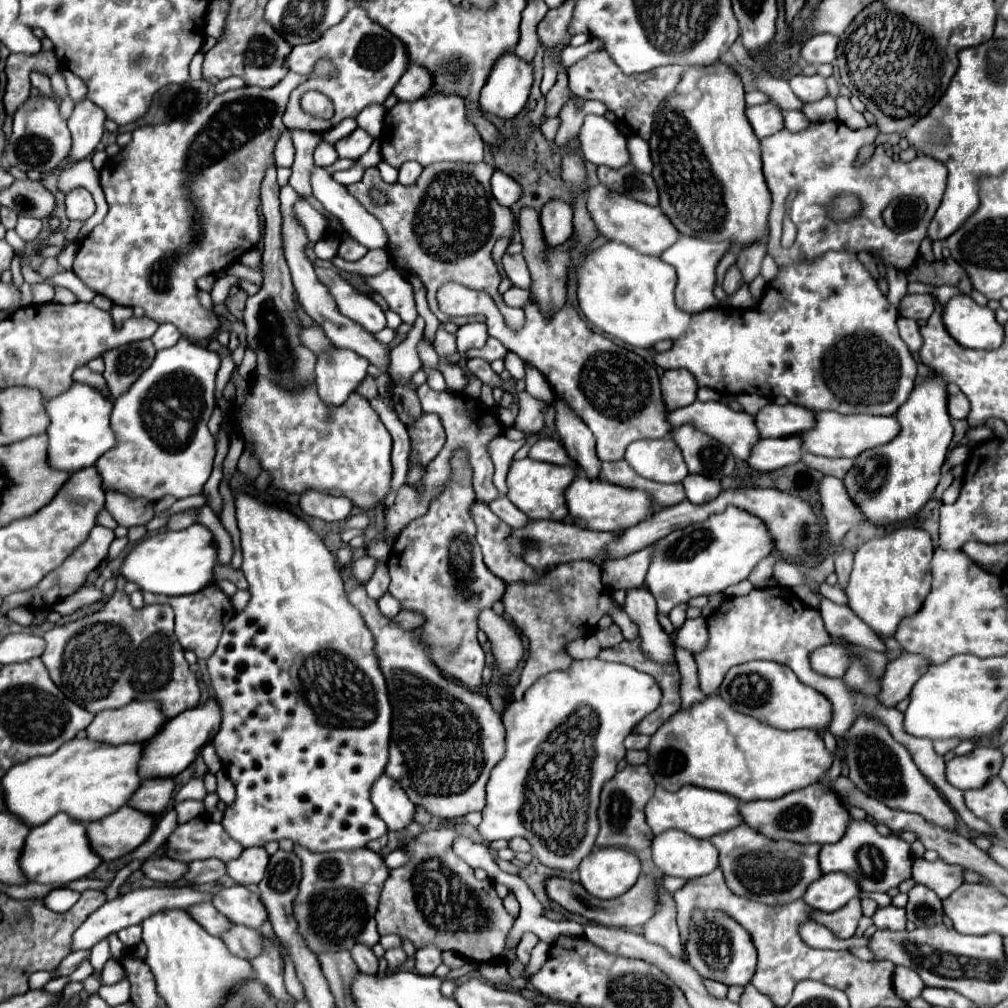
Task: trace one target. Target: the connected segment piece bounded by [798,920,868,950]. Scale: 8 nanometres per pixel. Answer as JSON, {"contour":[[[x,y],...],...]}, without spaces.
{"contour":[[[802,922],[798,926],[798,934],[802,936],[802,940],[812,946],[812,948],[828,948],[828,950],[848,950],[852,946],[866,946],[864,936],[860,938],[848,938],[848,940],[838,940],[838,936],[834,936],[828,928],[820,928],[814,922]]]}

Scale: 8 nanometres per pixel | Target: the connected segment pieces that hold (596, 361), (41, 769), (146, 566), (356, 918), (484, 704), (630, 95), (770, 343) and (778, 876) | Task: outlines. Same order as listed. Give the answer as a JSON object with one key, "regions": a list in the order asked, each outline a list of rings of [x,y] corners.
{"regions":[[[[446,282],[438,292],[438,302],[442,312],[448,316],[484,314],[488,334],[506,344],[506,348],[516,352],[524,362],[536,366],[546,376],[552,390],[562,396],[590,426],[596,438],[596,456],[600,460],[622,460],[630,442],[642,438],[664,438],[670,432],[668,410],[660,394],[656,368],[638,354],[614,344],[598,332],[592,332],[570,304],[554,314],[552,320],[546,320],[540,314],[538,304],[526,302],[526,324],[522,330],[514,332],[506,328],[494,300],[490,300],[484,292],[474,292],[470,288],[462,288],[460,284]]],[[[72,738],[50,756],[14,764],[2,778],[6,808],[28,826],[44,824],[58,812],[66,812],[82,822],[100,820],[126,806],[130,796],[140,788],[138,762],[144,746],[144,742],[116,746],[90,738]]],[[[192,524],[178,532],[162,530],[132,548],[126,556],[120,576],[130,582],[136,582],[142,590],[166,596],[194,594],[210,584],[214,584],[214,564],[216,564],[216,546],[212,532],[204,524]]],[[[294,846],[294,854],[302,860],[302,880],[298,900],[294,902],[294,916],[310,950],[314,954],[326,950],[336,952],[338,948],[350,950],[358,942],[374,946],[380,940],[374,912],[388,878],[382,856],[368,848],[318,854],[302,846]]],[[[362,584],[348,592],[350,604],[362,614],[364,624],[374,636],[374,654],[378,666],[382,668],[388,698],[392,704],[392,734],[390,734],[390,756],[386,764],[386,774],[402,784],[408,798],[416,806],[424,806],[432,816],[450,820],[466,816],[468,812],[482,810],[486,804],[486,782],[490,780],[490,770],[504,756],[504,724],[498,712],[490,702],[476,690],[462,688],[460,684],[446,682],[430,660],[430,652],[418,642],[418,632],[404,632],[396,626],[392,618],[386,618],[378,612],[378,604],[366,596]]],[[[598,50],[586,56],[586,60],[580,60],[578,64],[567,69],[568,86],[573,95],[604,102],[606,108],[616,114],[616,118],[628,122],[630,128],[644,140],[648,140],[652,134],[654,114],[658,106],[676,90],[676,84],[680,82],[682,72],[684,68],[678,68],[678,66],[662,66],[644,74],[624,76],[622,70],[614,64],[614,60],[610,60],[606,50]]],[[[826,252],[826,256],[822,256],[822,260],[814,260],[814,264],[794,264],[794,268],[780,268],[776,280],[766,288],[766,294],[762,296],[762,300],[758,302],[756,308],[736,312],[730,306],[720,306],[720,308],[710,308],[710,310],[692,314],[692,318],[688,322],[688,328],[686,328],[686,334],[680,340],[674,340],[670,350],[652,352],[652,358],[664,370],[686,368],[686,370],[690,370],[694,374],[694,378],[698,380],[700,386],[720,390],[720,392],[726,392],[726,394],[760,394],[760,396],[772,396],[772,398],[774,396],[786,396],[792,404],[810,408],[814,412],[834,410],[834,412],[840,412],[840,414],[892,416],[908,400],[908,396],[910,396],[910,392],[914,388],[914,378],[916,378],[916,362],[914,362],[910,350],[906,348],[906,344],[902,344],[902,338],[898,336],[896,320],[898,320],[896,308],[878,290],[876,280],[858,262],[856,254],[850,254],[850,252]]],[[[742,824],[726,834],[712,836],[710,842],[720,852],[720,868],[734,894],[758,900],[762,904],[788,904],[804,896],[810,882],[822,876],[818,866],[820,844],[796,844],[788,840],[770,840]]]]}

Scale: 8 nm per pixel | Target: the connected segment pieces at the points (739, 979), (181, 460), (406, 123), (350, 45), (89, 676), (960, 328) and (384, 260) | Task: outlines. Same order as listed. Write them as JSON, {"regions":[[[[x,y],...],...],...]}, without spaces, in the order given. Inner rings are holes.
{"regions":[[[[696,908],[692,912],[686,952],[688,952],[690,966],[702,978],[710,978],[726,986],[736,986],[736,984],[746,986],[756,970],[756,948],[750,934],[722,910],[716,912],[716,910]]],[[[180,338],[176,346],[160,350],[152,366],[114,400],[110,422],[118,446],[94,464],[106,492],[114,490],[150,502],[162,496],[188,498],[202,494],[216,454],[216,442],[206,424],[216,408],[214,382],[218,368],[216,352]]],[[[426,94],[424,98],[410,104],[398,102],[386,112],[384,130],[380,136],[380,154],[382,160],[394,168],[400,168],[408,160],[414,160],[422,166],[444,160],[476,164],[484,158],[484,142],[474,124],[466,118],[464,100],[458,100],[458,96]]],[[[352,8],[342,18],[340,24],[336,24],[334,28],[324,32],[316,42],[294,46],[292,52],[288,54],[286,62],[288,62],[288,68],[292,72],[304,74],[304,76],[308,76],[308,80],[302,82],[298,88],[294,88],[294,92],[290,94],[290,102],[288,102],[286,112],[284,112],[284,124],[286,124],[286,128],[310,130],[316,134],[322,134],[322,132],[334,128],[344,118],[356,118],[358,112],[362,112],[362,108],[366,108],[370,104],[384,104],[384,100],[392,92],[394,84],[400,80],[402,72],[406,72],[406,68],[408,68],[402,42],[394,40],[394,36],[390,36],[380,24],[374,24],[366,16],[366,12],[362,12],[362,8]],[[322,56],[328,56],[332,60],[332,64],[338,70],[336,76],[332,76],[332,78],[308,76],[312,72],[314,64]],[[308,90],[318,90],[334,102],[334,116],[330,120],[320,120],[320,118],[308,116],[300,108],[300,98]]],[[[116,590],[98,612],[50,628],[44,634],[44,640],[46,650],[42,654],[42,662],[46,664],[52,682],[66,698],[94,714],[108,708],[122,708],[132,700],[160,700],[170,716],[178,716],[184,710],[194,708],[200,700],[198,678],[190,670],[184,658],[184,648],[174,634],[174,610],[166,604],[144,604],[142,608],[132,608],[130,596],[124,594],[124,590]]],[[[954,296],[944,306],[944,324],[950,336],[976,350],[996,350],[1004,342],[1004,326],[996,322],[994,310],[978,306],[970,296]]],[[[380,249],[369,250],[361,260],[355,263],[345,261],[339,256],[333,258],[331,262],[339,270],[357,273],[363,277],[379,274],[393,265],[388,251]]]]}

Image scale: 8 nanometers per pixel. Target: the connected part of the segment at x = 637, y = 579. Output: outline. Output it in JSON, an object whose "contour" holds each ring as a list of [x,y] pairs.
{"contour":[[[650,546],[628,556],[628,558],[608,560],[602,566],[602,580],[612,590],[642,586],[648,564],[650,564]]]}

